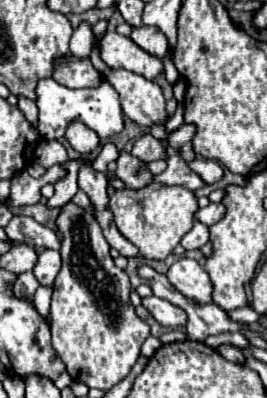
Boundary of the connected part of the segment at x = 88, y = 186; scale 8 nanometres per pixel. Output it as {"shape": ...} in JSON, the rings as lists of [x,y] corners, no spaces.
{"shape":[[[83,165],[79,171],[79,187],[91,199],[95,209],[95,217],[103,229],[103,235],[111,247],[115,247],[123,257],[139,257],[139,251],[133,243],[129,243],[119,229],[115,227],[113,213],[109,209],[109,195],[107,195],[107,177],[105,173],[95,171],[91,165]]]}

